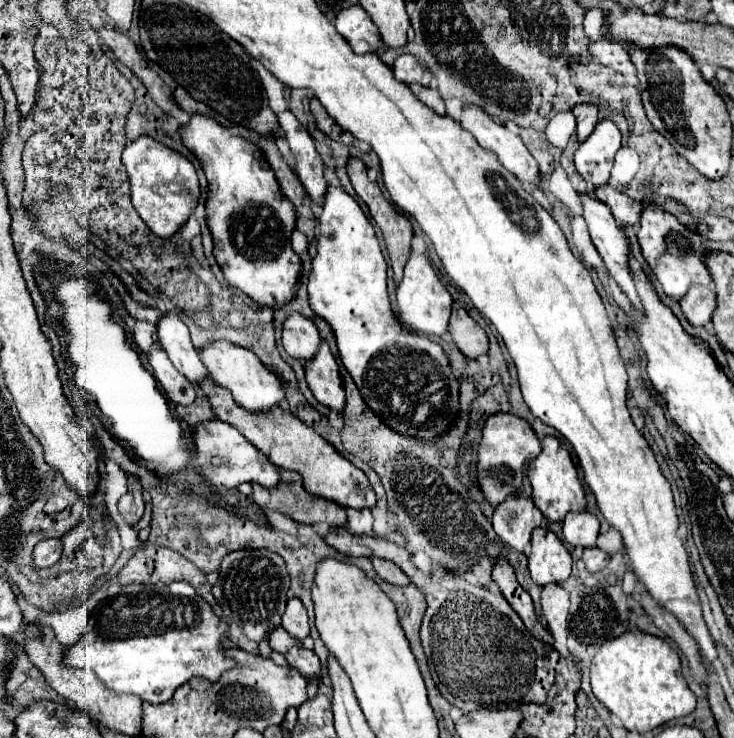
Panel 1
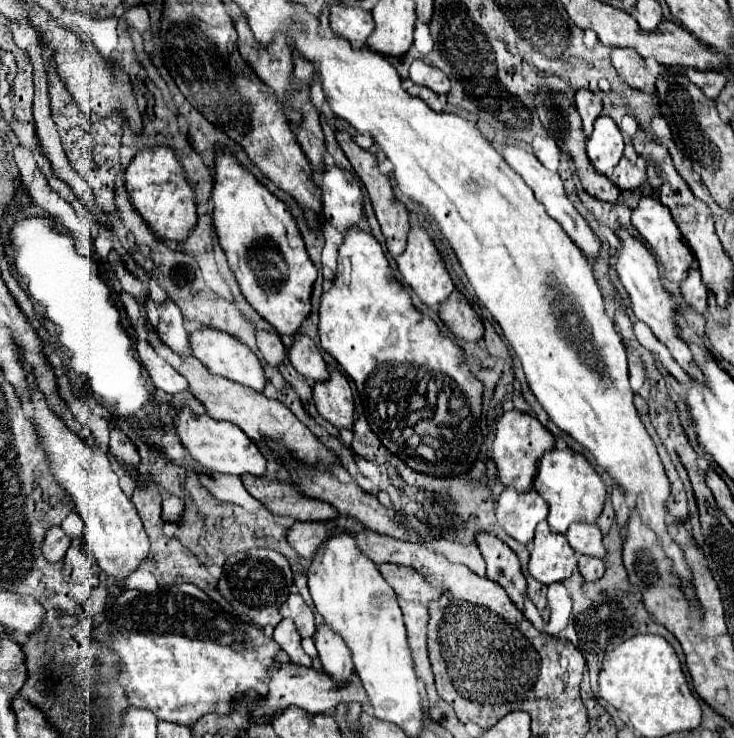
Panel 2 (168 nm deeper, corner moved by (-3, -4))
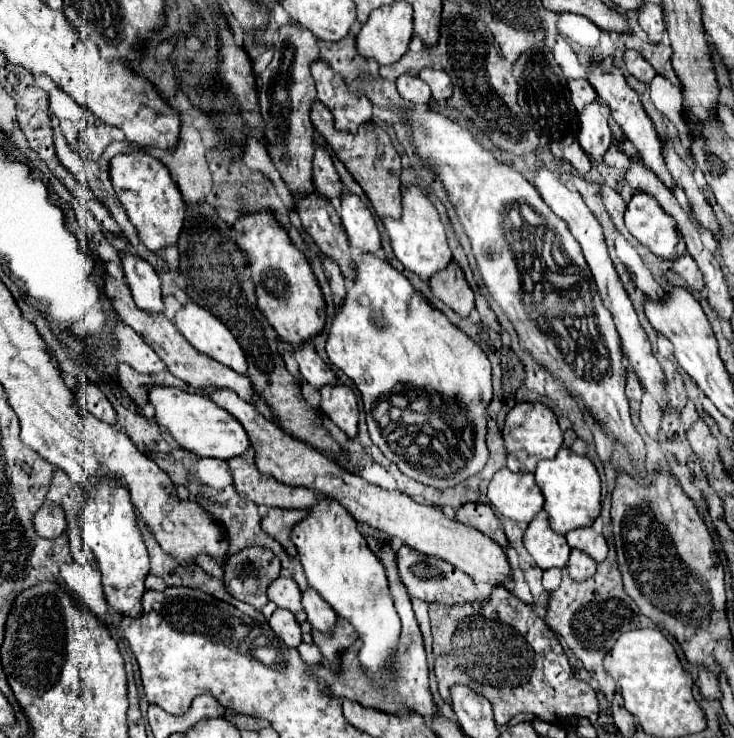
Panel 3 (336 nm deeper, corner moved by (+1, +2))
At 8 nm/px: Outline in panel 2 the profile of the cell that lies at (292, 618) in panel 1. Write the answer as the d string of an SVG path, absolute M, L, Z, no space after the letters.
M291 593L287 601L279 607L279 613L283 617L289 617L295 621L297 631L301 637L313 637L315 633L315 617L313 611L307 607L303 597L299 593Z

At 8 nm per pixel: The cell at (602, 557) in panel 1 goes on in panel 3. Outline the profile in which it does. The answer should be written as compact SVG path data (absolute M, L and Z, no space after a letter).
M579 549L571 551L571 557L569 557L569 575L571 575L571 579L575 579L575 581L589 579L591 575L595 575L595 569L597 569L597 563L589 555L585 555Z

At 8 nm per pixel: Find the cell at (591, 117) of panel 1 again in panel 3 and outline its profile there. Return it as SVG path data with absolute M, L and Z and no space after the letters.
M587 79L569 81L569 89L571 89L571 99L573 99L573 103L579 111L583 111L583 107L587 103L593 103L597 99L597 93L595 93L595 89L591 87L591 83Z

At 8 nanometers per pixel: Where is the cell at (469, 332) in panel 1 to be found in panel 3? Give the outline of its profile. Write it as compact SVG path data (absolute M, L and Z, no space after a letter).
M455 261L449 263L447 269L433 275L429 279L429 287L431 287L431 293L437 299L441 299L447 307L451 307L459 317L469 317L469 313L475 307L473 291L467 285L463 271Z

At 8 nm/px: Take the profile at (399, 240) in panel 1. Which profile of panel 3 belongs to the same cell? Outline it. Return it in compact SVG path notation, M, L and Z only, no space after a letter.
M315 101L313 107L311 107L311 123L327 139L327 143L333 147L333 151L337 153L341 163L355 177L355 181L363 187L363 191L367 193L367 197L369 197L371 205L375 207L377 215L399 219L399 215L401 215L401 181L399 181L401 157L393 149L389 135L373 123L361 125L355 135L345 133L345 131L337 131L333 127L331 111L321 101Z

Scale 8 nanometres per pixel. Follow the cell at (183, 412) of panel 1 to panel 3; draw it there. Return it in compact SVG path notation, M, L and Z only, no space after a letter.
M125 363L119 365L119 379L121 379L121 387L129 393L129 397L139 407L149 403L149 389L155 385L187 389L187 385L181 379L175 379L169 371L165 371L161 375L141 375L141 373L135 373L131 367L127 367Z

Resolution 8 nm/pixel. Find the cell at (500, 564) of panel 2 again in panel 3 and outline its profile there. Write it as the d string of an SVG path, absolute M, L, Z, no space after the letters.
M467 503L457 511L457 519L465 525L475 527L477 531L481 531L483 535L491 537L495 543L499 543L499 547L505 549L507 553L507 539L505 533L501 529L499 519L495 517L493 509L489 505L479 505L479 503Z

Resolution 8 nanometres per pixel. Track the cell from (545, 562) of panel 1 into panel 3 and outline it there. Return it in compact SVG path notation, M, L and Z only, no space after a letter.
M539 511L537 517L529 523L523 543L525 543L525 549L529 551L529 555L533 557L533 561L537 563L537 567L541 567L543 571L547 571L551 567L561 569L569 561L571 547L567 545L563 535L555 533L549 527L545 511Z

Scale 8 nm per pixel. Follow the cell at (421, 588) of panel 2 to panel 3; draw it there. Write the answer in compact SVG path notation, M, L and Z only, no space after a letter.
M401 547L397 551L397 571L399 571L399 579L405 585L409 597L417 597L423 599L427 603L435 603L435 601L443 601L445 605L461 605L467 601L485 601L487 599L487 591L481 591L473 579L469 579L463 571L451 567L449 563L437 559L437 557L429 557L423 553L413 551L411 547Z

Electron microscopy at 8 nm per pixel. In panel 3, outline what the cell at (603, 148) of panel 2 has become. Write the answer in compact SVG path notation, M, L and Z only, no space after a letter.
M591 103L581 111L581 131L579 131L579 145L583 151L593 159L595 165L603 161L603 155L613 143L611 127L607 117L601 113L599 103Z

